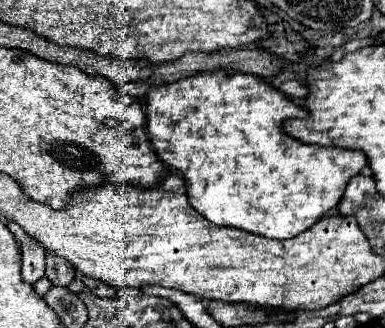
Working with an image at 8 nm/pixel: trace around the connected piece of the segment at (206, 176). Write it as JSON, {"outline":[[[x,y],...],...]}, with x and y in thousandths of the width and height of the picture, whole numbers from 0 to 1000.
{"outline":[[[512,223],[501,235],[486,241],[465,241],[449,253],[429,253],[413,265],[392,265],[387,284],[377,290],[377,351],[382,351],[382,412],[387,430],[403,454],[403,473],[413,479],[413,491],[423,491],[434,509],[460,515],[475,527],[481,552],[486,552],[486,595],[491,595],[491,619],[548,680],[558,686],[590,686],[590,692],[621,692],[631,704],[647,710],[668,710],[683,723],[704,723],[704,729],[756,729],[771,710],[787,710],[792,698],[803,698],[823,668],[834,668],[844,649],[855,649],[860,637],[875,631],[881,607],[891,601],[896,564],[901,552],[938,527],[938,515],[953,503],[953,485],[938,460],[896,460],[881,448],[834,448],[834,442],[808,442],[808,436],[782,436],[777,424],[761,424],[756,412],[740,405],[735,381],[751,363],[792,363],[797,338],[777,320],[766,320],[740,284],[730,284],[725,271],[714,271],[704,253],[683,247],[678,235],[642,235],[642,223]]]}

